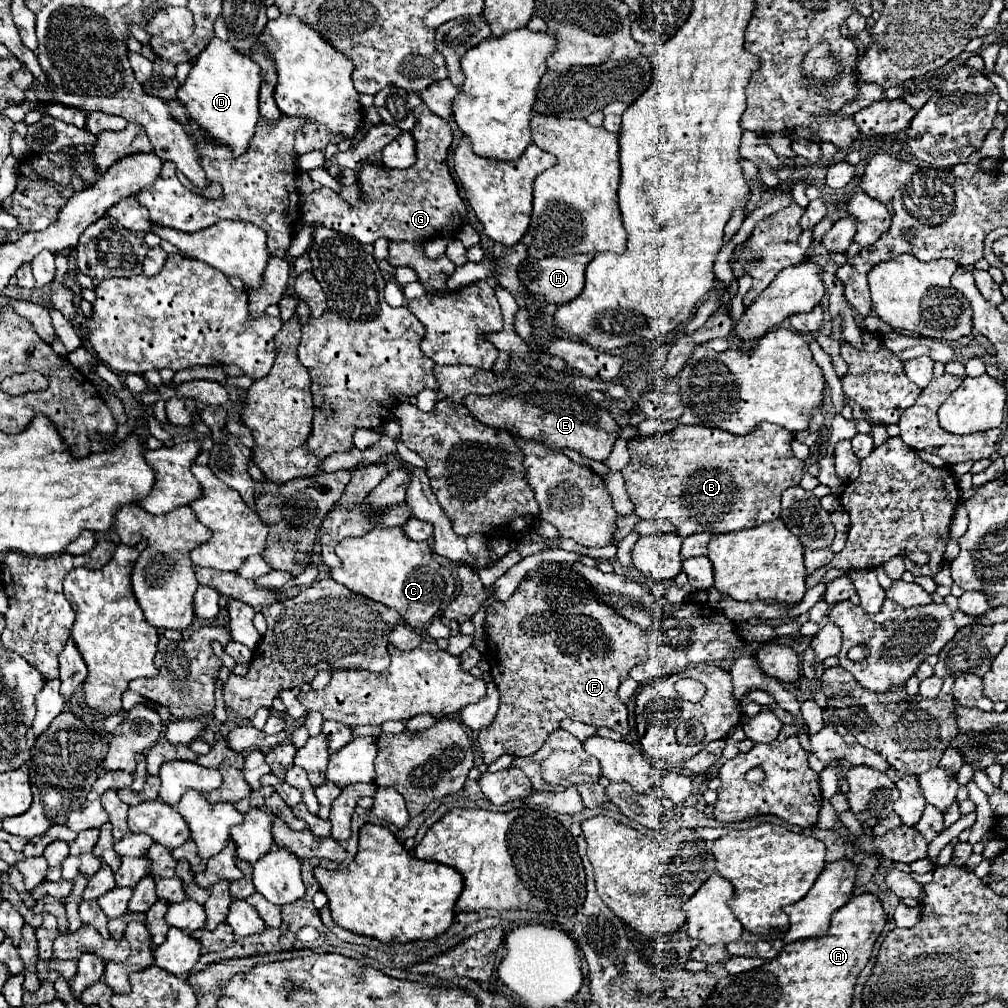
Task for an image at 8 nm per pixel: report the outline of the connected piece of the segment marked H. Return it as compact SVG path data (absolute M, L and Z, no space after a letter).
M579 254L579 256L565 256L565 258L549 256L543 260L525 258L519 266L519 280L523 282L529 294L543 296L545 302L567 304L581 294L583 284L585 284L585 268L589 260L593 260L593 254Z

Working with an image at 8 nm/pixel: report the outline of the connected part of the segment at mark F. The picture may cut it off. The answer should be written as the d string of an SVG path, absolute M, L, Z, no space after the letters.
M543 562L535 570L527 572L509 600L499 600L493 586L481 586L477 572L465 564L457 568L457 576L461 582L461 592L443 610L443 616L461 624L472 620L481 606L485 606L487 616L483 628L487 632L487 658L491 666L491 678L501 694L501 706L493 724L481 730L477 738L485 764L495 762L503 754L529 756L537 752L545 738L557 730L565 718L593 724L597 728L607 726L623 736L629 734L627 706L617 700L617 688L629 676L629 670L625 672L625 632L639 632L637 624L621 618L621 614L605 606L605 602L601 602L597 594L589 590L585 578L579 578L579 574L569 568L569 564Z

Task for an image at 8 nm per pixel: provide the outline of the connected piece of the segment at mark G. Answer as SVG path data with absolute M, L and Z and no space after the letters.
M419 104L413 114L417 122L411 134L415 138L417 160L411 168L387 170L385 166L367 162L361 166L361 200L357 206L349 206L341 194L329 188L319 188L301 198L301 220L339 230L361 244L371 244L377 238L427 244L433 238L441 238L443 232L453 226L455 216L465 224L467 210L447 166L447 150L453 140L451 128L425 104Z

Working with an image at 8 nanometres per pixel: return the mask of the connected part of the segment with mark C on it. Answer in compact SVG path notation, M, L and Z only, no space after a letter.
M373 528L359 538L345 538L335 552L343 564L331 570L333 580L397 610L411 628L425 628L453 598L455 580L451 572L433 560L427 542L409 540L401 528Z

